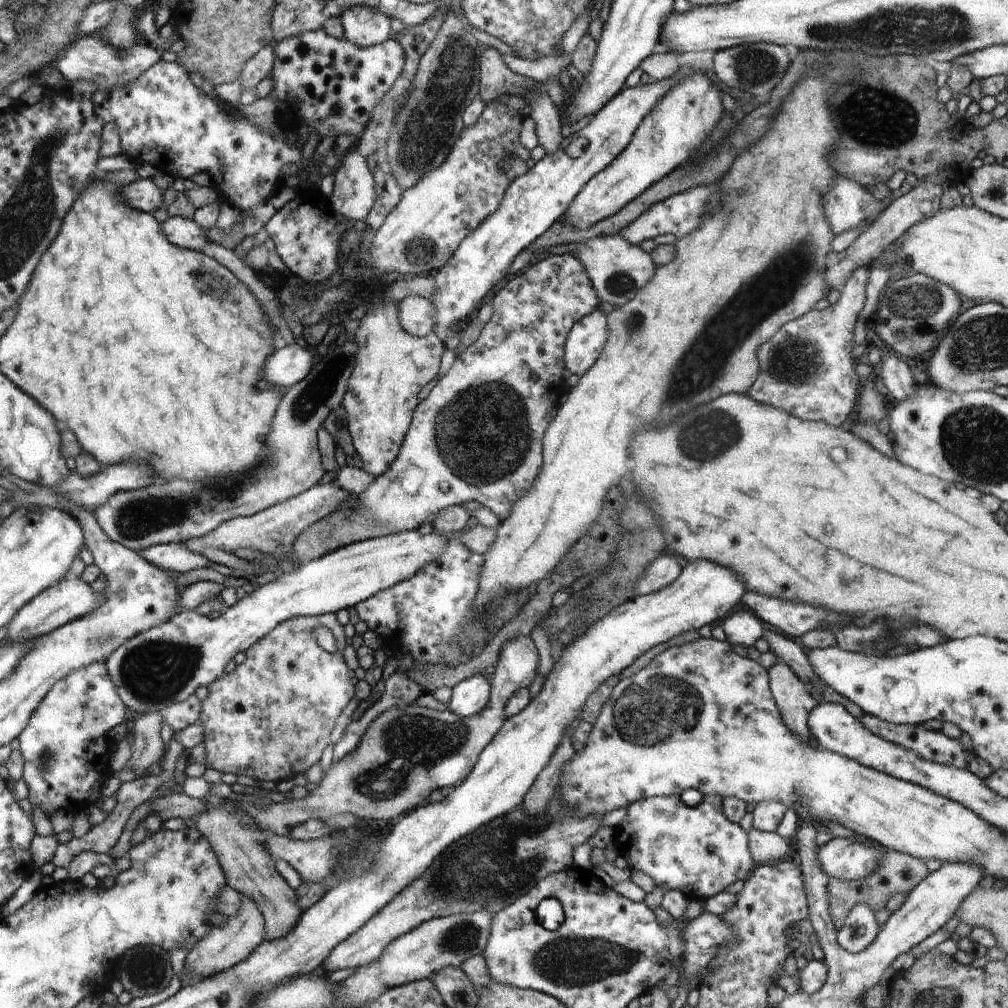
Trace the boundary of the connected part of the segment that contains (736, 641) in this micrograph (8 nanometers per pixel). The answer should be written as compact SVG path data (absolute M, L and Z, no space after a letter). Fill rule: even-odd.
M734 612L721 625L726 633L727 642L732 646L749 647L764 638L767 625L762 623L752 612Z

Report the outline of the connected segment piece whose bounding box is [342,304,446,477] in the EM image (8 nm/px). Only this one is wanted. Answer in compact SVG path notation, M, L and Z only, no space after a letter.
M396 304L382 306L384 308L366 314L357 332L350 336L357 342L359 352L356 356L355 371L352 372L342 404L354 449L362 460L362 469L373 477L383 475L398 457L412 423L414 408L418 404L418 392L430 381L440 377L438 364L446 350L441 338L434 333L418 338L404 332L403 328L400 328Z

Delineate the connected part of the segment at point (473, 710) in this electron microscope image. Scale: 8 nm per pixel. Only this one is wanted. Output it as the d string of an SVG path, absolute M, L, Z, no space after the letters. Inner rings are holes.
M476 674L458 682L451 689L448 710L460 717L468 717L483 711L491 700L492 686L486 676Z

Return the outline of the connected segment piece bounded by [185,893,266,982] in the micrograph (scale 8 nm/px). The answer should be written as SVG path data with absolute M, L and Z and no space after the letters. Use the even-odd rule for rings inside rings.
M241 893L240 896L242 896L242 906L238 914L228 916L222 926L212 926L210 932L202 940L198 940L187 954L185 970L193 982L242 964L266 940L266 918L250 896Z

